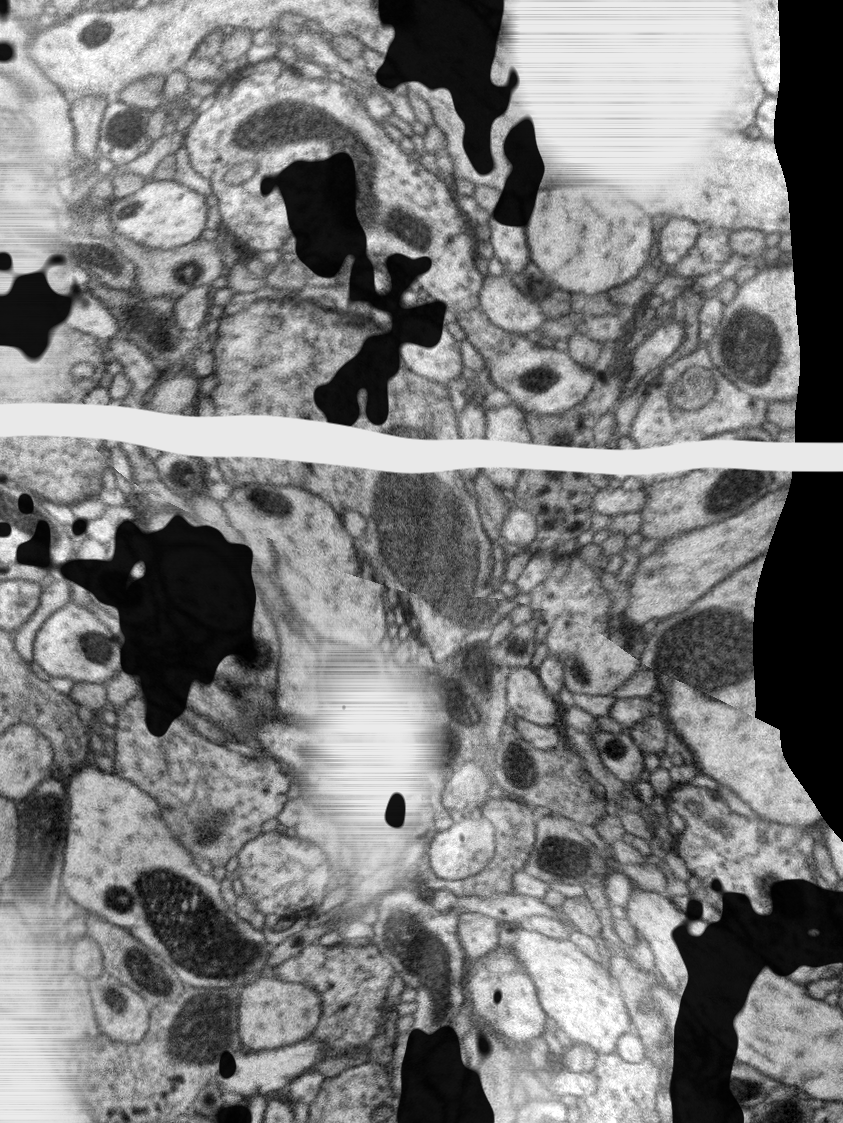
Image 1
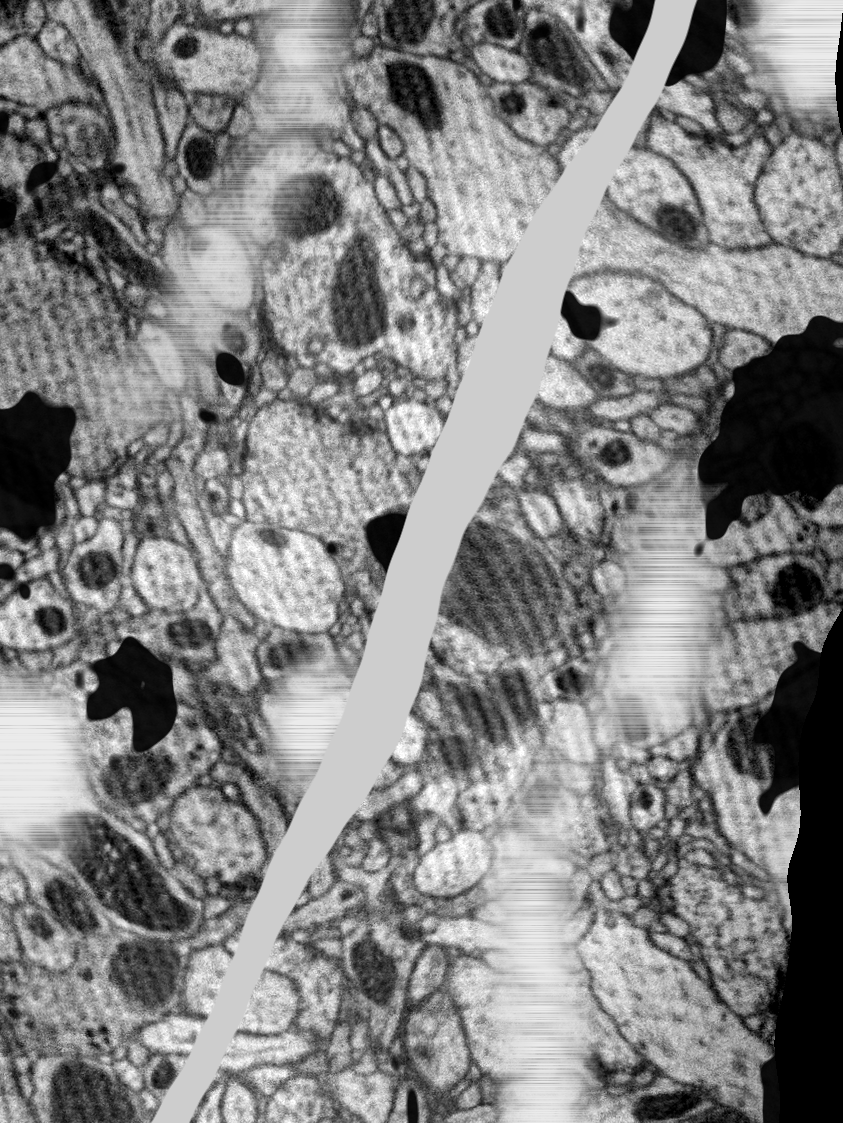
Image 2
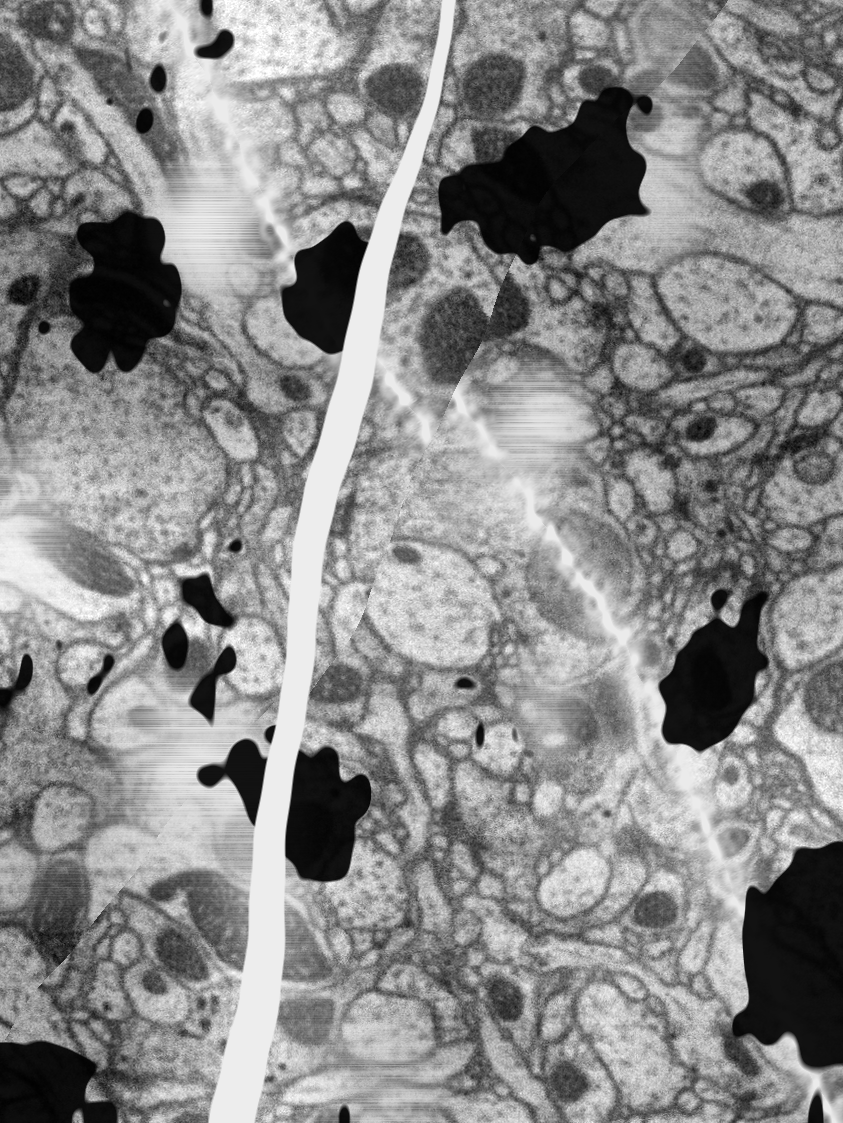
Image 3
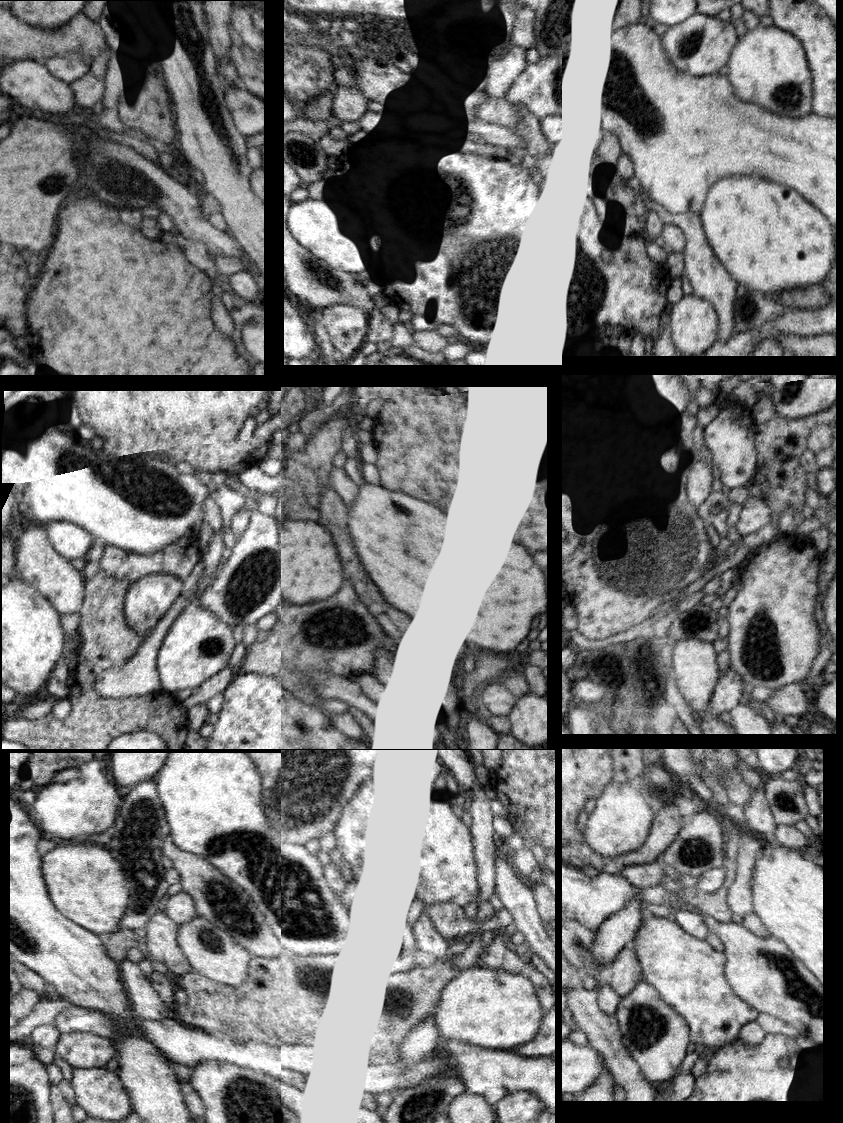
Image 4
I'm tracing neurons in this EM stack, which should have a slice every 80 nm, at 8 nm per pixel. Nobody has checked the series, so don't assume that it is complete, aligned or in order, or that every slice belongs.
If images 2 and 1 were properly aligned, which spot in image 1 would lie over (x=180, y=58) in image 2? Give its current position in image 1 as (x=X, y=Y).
(x=91, y=47)

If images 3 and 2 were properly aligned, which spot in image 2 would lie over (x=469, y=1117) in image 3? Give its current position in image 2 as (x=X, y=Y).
(x=329, y=1093)

